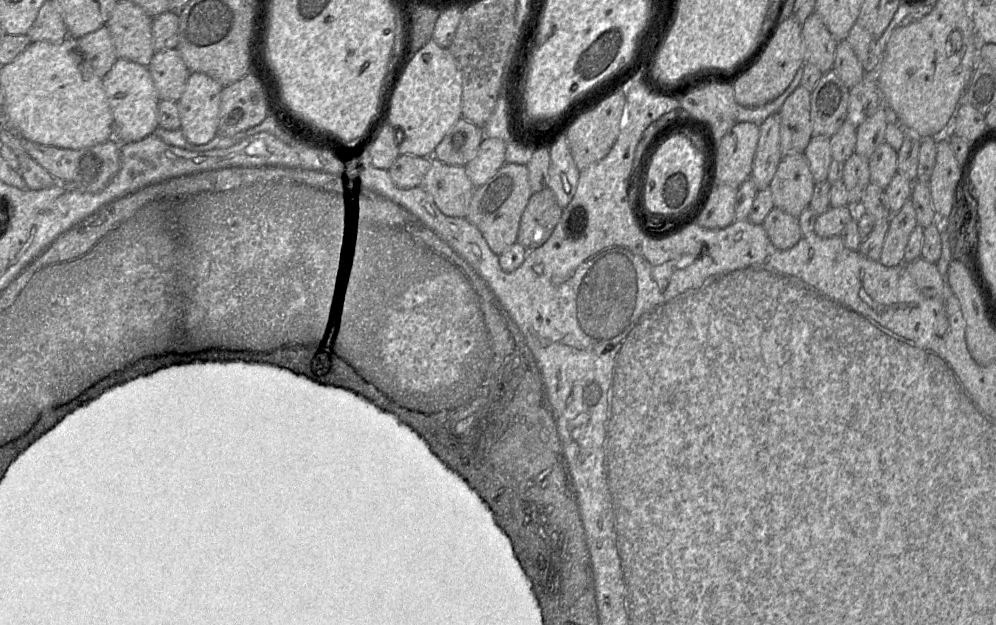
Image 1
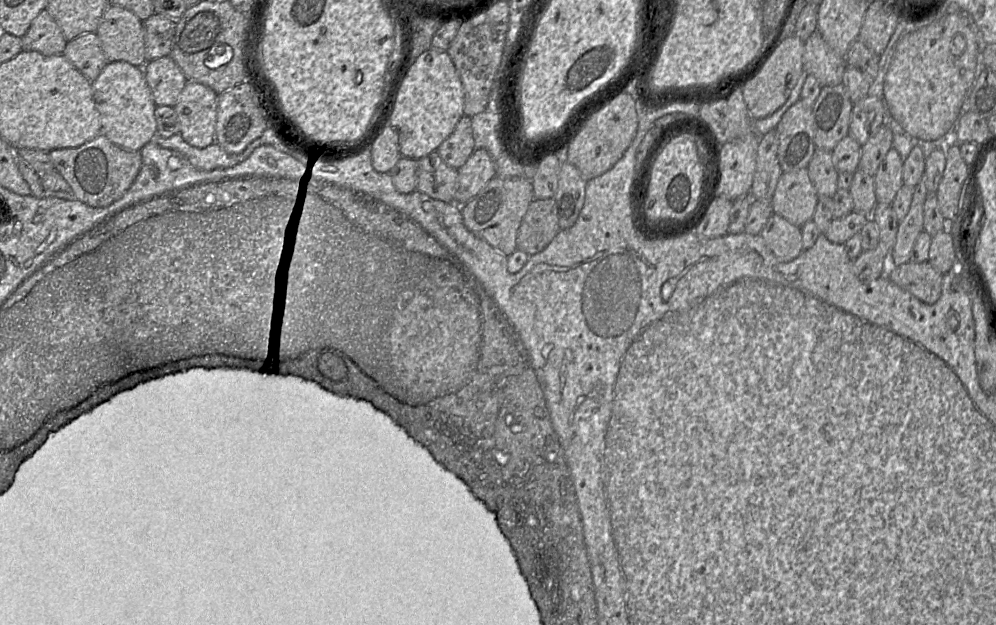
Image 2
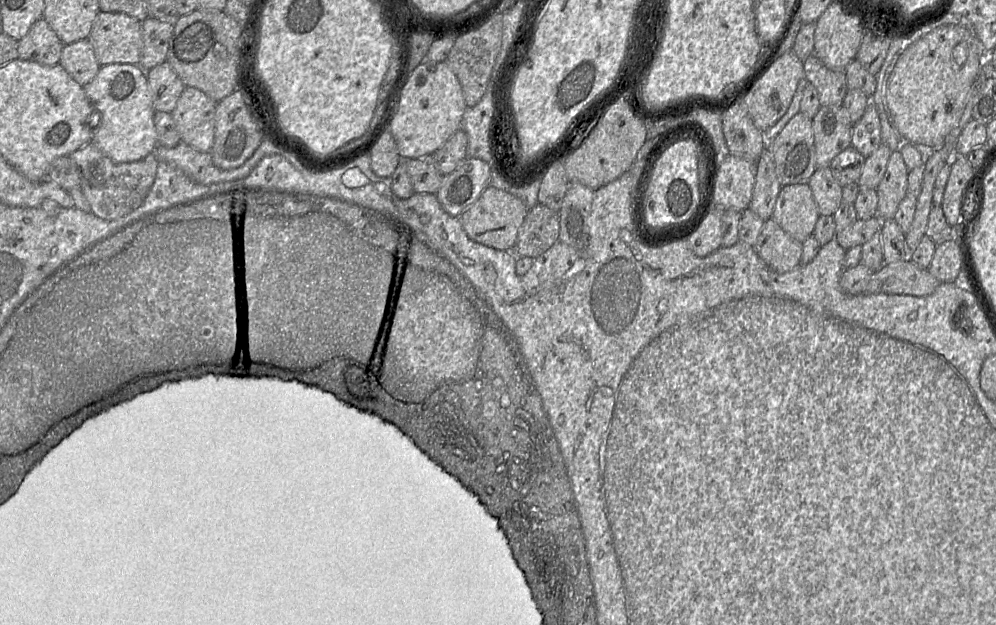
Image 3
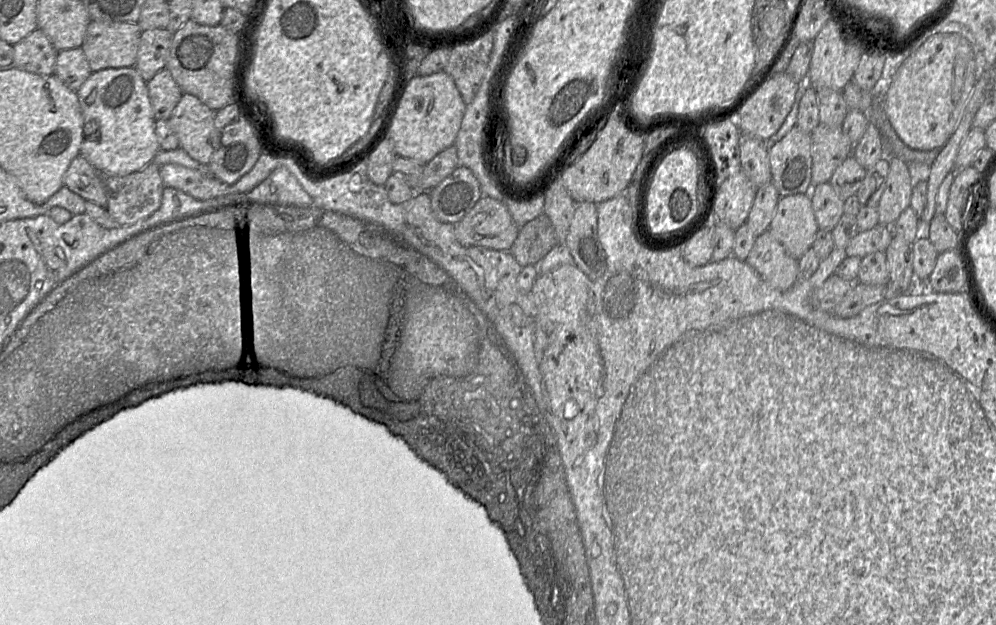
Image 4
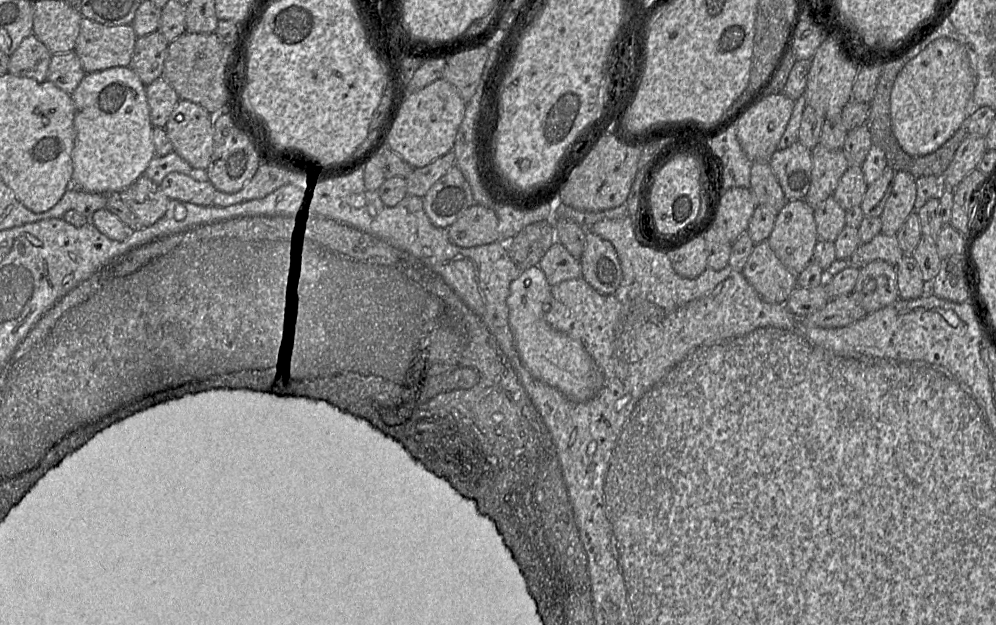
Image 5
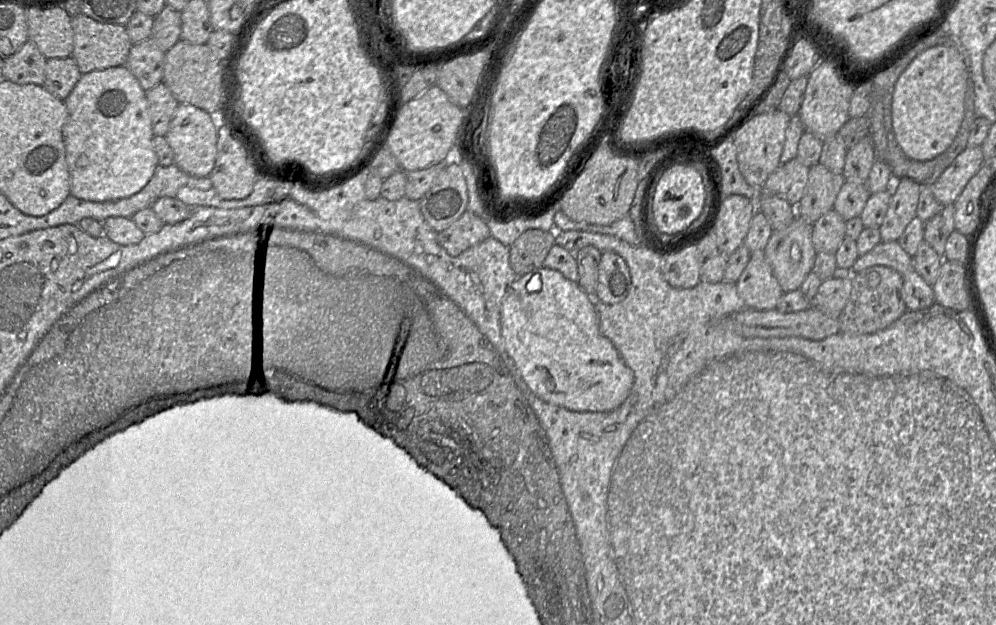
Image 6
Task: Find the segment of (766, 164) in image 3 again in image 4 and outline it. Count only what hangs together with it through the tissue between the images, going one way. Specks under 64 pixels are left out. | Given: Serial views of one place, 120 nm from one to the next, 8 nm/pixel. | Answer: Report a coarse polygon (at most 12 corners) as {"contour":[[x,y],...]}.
{"contour":[[759,187],[746,223],[756,237],[769,229],[780,195]]}

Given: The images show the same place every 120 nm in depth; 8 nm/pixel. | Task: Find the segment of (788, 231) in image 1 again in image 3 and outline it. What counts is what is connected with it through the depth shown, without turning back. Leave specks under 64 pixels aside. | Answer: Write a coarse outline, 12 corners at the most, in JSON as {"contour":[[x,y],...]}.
{"contour":[[773,218],[754,248],[773,270],[801,262],[802,243]]}

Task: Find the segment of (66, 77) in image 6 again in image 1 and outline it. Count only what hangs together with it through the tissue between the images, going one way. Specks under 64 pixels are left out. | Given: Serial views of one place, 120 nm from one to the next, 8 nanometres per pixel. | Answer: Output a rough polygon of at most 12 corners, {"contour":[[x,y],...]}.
{"contour":[[106,25],[78,39],[96,75],[117,60]]}

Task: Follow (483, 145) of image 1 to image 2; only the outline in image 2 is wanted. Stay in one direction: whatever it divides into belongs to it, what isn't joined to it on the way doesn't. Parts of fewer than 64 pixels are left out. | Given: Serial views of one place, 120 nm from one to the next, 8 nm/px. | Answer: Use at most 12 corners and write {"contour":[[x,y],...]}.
{"contour":[[474,149],[457,171],[454,202],[473,198],[496,176],[485,149]]}

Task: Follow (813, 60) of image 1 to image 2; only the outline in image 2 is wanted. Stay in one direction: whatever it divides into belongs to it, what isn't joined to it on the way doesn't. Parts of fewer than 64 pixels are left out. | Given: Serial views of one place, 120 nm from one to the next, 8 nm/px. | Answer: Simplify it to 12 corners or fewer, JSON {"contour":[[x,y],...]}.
{"contour":[[817,30],[804,42],[803,70],[822,87],[842,84],[845,56]]}

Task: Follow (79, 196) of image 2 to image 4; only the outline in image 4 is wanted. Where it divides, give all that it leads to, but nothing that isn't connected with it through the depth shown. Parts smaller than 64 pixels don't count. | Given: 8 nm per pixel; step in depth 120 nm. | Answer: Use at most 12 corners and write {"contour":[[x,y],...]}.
{"contour":[[153,162],[103,176],[105,209],[120,226],[149,217],[164,185]]}

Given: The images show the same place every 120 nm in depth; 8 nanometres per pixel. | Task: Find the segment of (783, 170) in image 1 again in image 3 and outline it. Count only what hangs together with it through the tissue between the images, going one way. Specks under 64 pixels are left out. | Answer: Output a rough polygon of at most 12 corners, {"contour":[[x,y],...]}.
{"contour":[[809,183],[783,185],[772,217],[803,243],[820,214]]}

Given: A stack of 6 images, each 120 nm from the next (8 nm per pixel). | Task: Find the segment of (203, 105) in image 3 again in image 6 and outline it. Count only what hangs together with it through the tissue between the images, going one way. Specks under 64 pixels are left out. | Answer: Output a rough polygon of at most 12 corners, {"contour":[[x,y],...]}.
{"contour":[[178,104],[164,137],[174,164],[209,177],[217,130],[208,113]]}

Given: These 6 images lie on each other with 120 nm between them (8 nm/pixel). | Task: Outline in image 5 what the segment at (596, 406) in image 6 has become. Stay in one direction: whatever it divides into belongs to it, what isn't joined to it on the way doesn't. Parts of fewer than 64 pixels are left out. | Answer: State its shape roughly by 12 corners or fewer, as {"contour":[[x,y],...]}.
{"contour":[[539,266],[510,284],[509,324],[533,377],[574,402],[604,378],[577,340],[545,314],[551,286]]}

